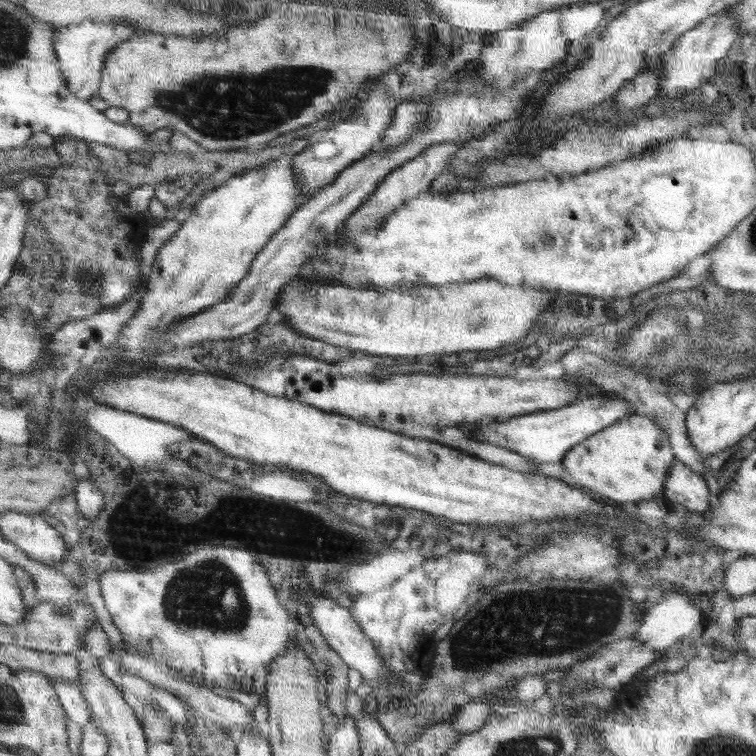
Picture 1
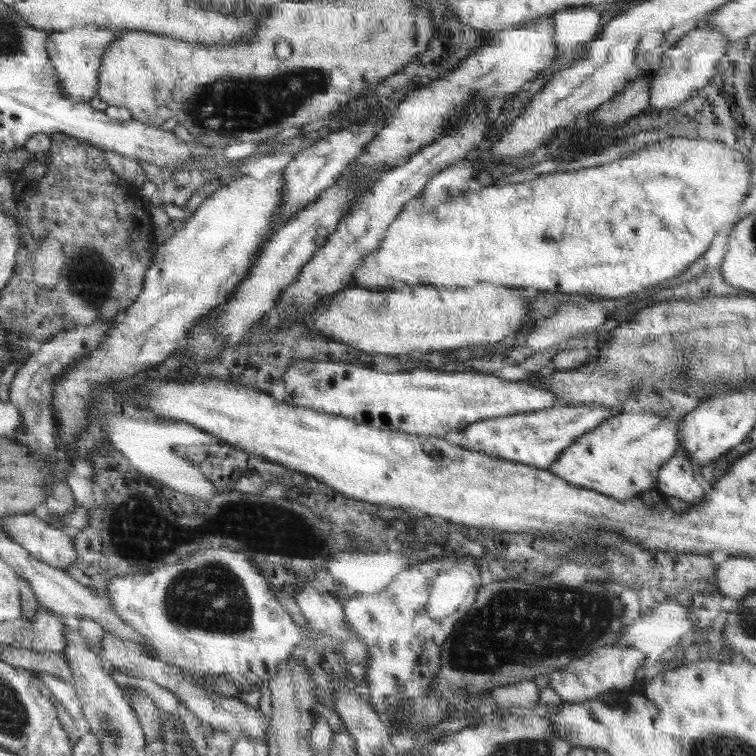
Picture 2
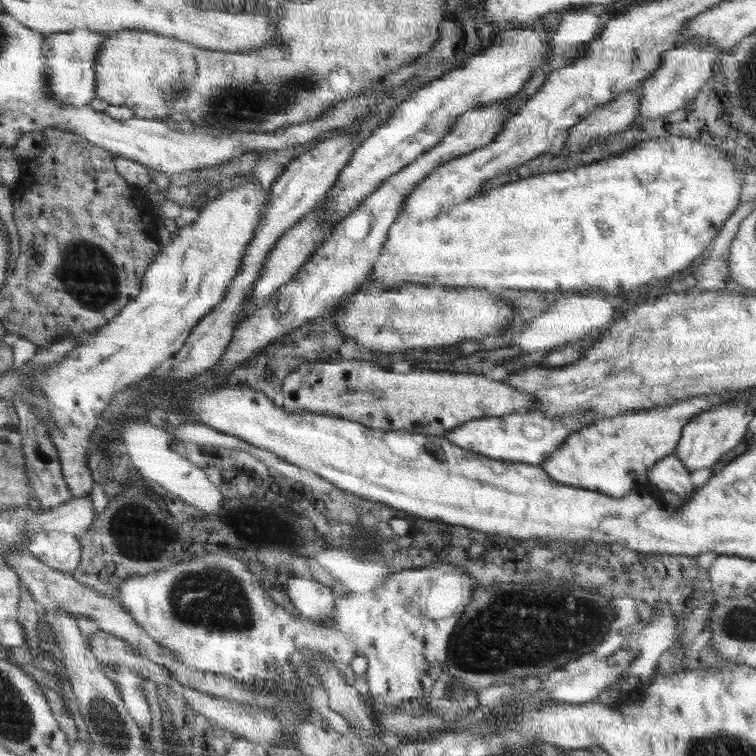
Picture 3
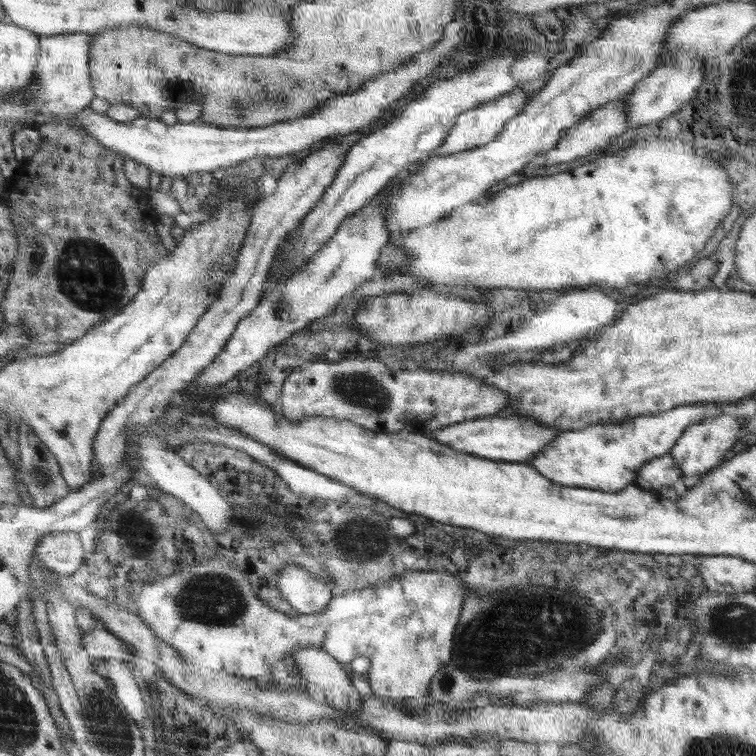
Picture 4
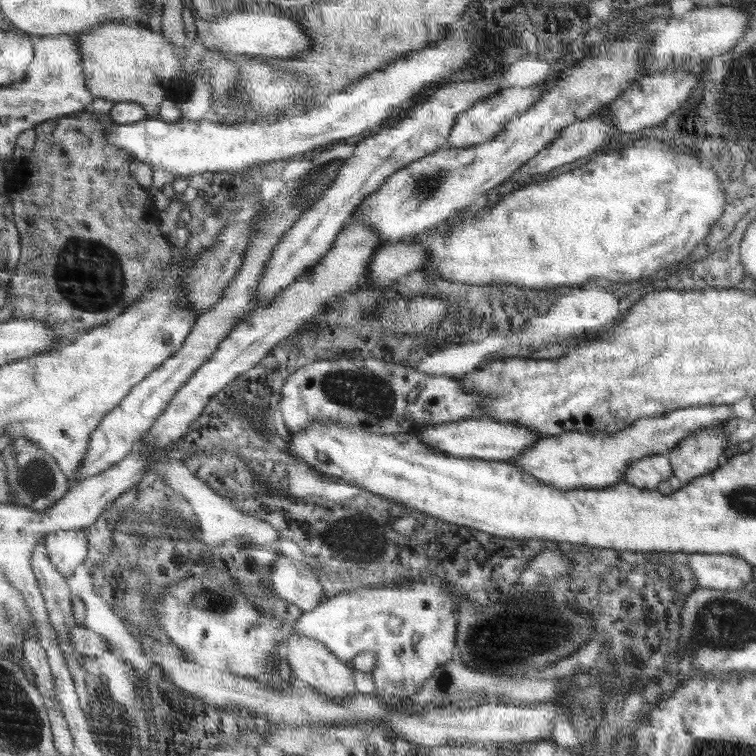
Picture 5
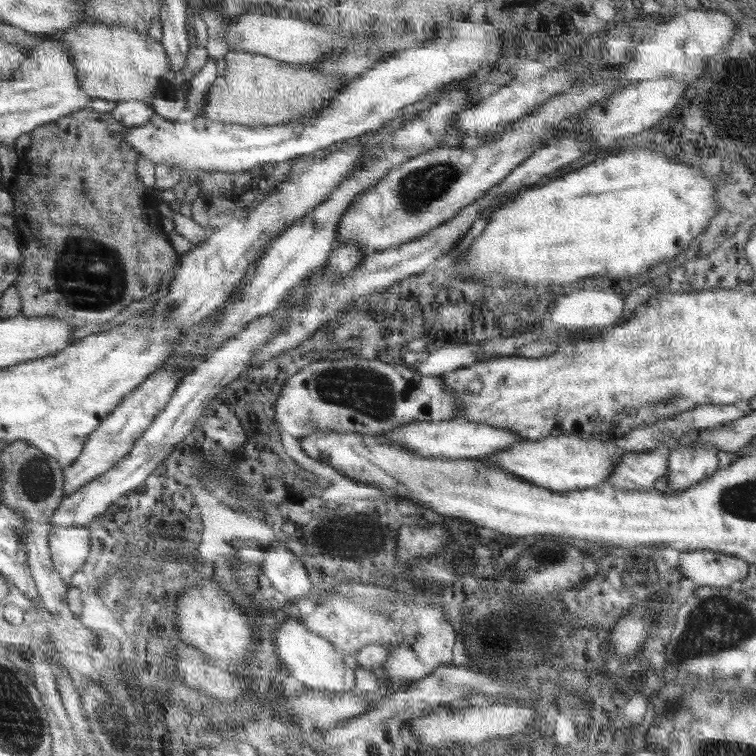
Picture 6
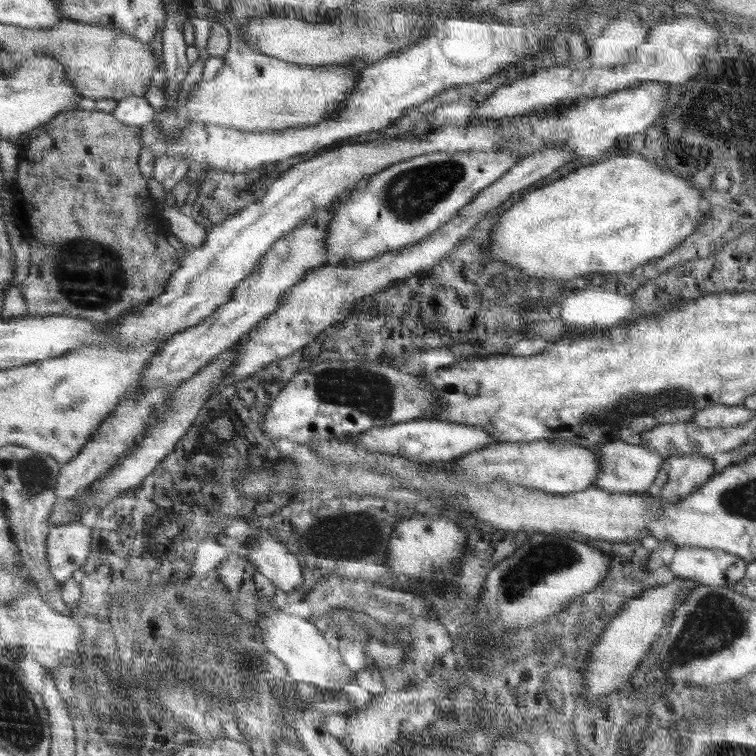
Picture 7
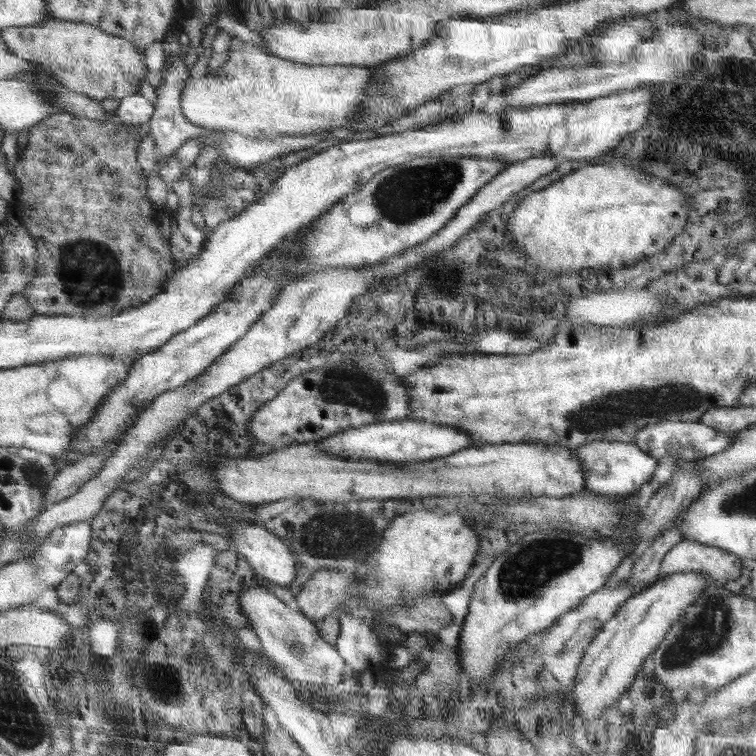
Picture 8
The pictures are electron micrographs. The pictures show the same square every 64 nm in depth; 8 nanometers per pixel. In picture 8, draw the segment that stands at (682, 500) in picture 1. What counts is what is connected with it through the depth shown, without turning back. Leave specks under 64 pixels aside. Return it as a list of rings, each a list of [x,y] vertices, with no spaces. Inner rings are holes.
[[[598,442],[589,443],[574,449],[575,454],[584,463],[584,488],[592,493],[608,495],[630,495],[638,492],[644,484],[650,482],[652,474],[658,468],[658,459],[649,456],[638,446],[626,442]]]

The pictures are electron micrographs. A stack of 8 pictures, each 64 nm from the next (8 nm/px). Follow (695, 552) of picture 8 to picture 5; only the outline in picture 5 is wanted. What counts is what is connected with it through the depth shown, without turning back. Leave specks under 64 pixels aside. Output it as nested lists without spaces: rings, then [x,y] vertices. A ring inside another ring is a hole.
[[[702,552],[690,553],[686,557],[686,563],[692,569],[700,587],[743,590],[744,584],[752,580],[754,566],[740,557]]]

